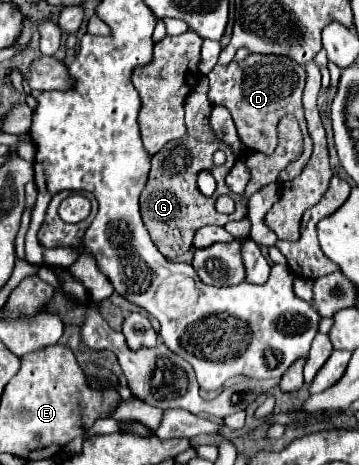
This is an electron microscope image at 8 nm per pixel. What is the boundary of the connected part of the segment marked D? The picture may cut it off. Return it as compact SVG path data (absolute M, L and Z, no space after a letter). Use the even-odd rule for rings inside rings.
M249 55L241 63L231 61L229 65L215 65L213 71L207 75L207 79L209 79L209 101L229 109L241 143L251 151L261 151L271 155L275 151L279 119L289 113L295 115L305 137L305 149L297 161L293 161L287 169L281 171L283 181L295 179L307 165L313 151L313 143L307 133L303 103L301 103L305 79L307 79L305 67L293 61L291 57L283 57L283 55Z

